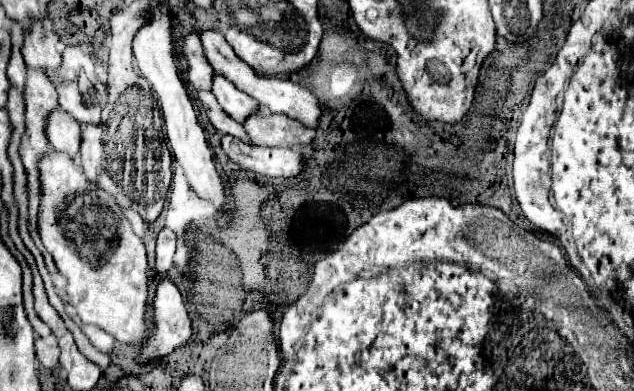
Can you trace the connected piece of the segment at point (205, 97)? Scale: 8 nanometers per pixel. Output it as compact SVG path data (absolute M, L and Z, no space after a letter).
M198 91L198 97L206 109L206 115L210 119L210 123L222 131L222 133L230 133L234 137L242 137L242 141L248 141L248 135L244 133L244 127L240 123L236 123L232 117L228 117L228 113L224 113L224 109L218 105L216 97L210 91Z

